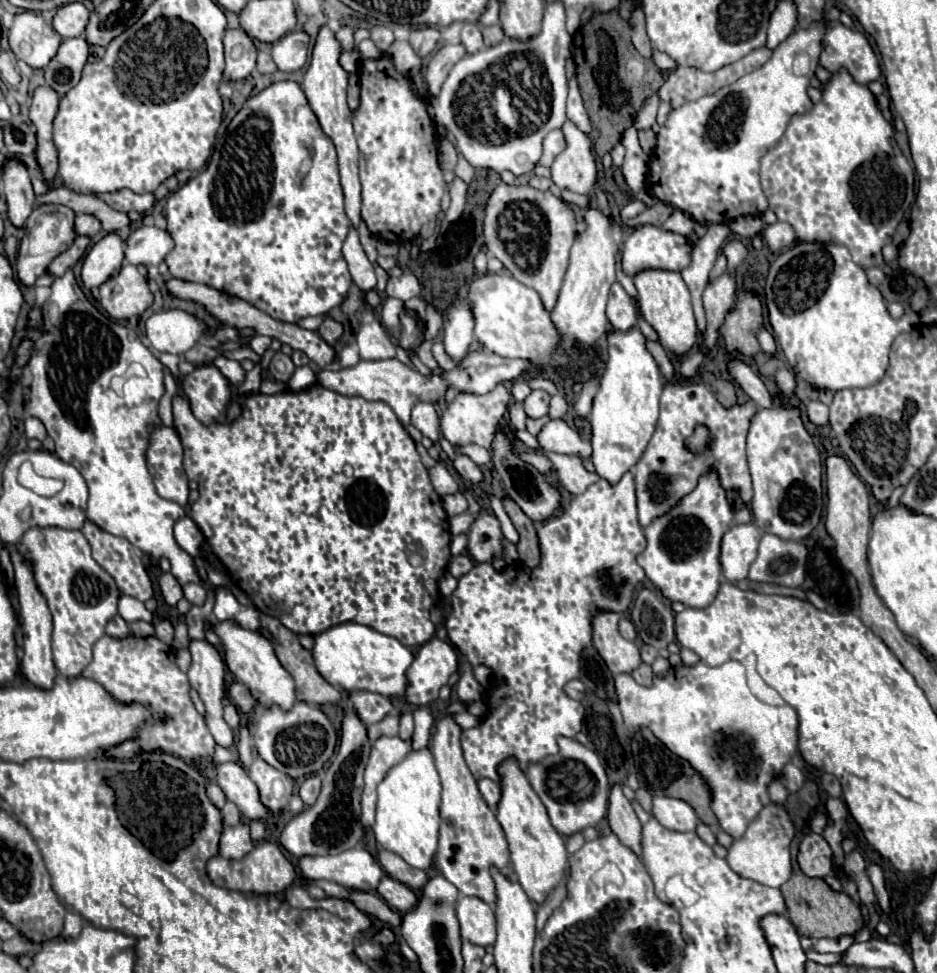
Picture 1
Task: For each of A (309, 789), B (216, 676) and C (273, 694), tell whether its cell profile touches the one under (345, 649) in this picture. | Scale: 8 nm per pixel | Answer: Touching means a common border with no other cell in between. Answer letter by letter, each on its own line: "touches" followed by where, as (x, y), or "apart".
A: apart
B: apart
C: apart

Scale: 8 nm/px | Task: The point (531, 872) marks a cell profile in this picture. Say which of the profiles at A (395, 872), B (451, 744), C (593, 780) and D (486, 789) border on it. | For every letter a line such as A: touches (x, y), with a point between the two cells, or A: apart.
A: apart
B: touches (505, 841)
C: touches (543, 805)
D: touches (499, 796)

